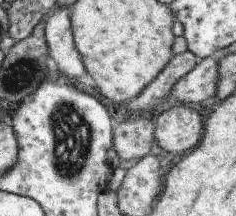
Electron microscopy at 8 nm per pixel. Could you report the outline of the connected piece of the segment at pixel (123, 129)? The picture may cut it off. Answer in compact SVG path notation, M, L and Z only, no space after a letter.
M139 115L124 116L112 129L112 148L119 160L131 161L146 156L153 145L152 119Z

